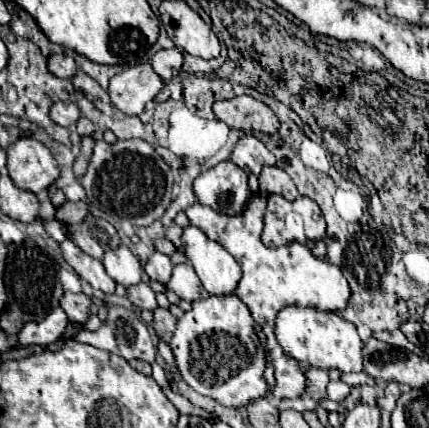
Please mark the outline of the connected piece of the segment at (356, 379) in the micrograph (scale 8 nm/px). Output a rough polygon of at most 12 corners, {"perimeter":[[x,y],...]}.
{"perimeter":[[365,371],[343,373],[341,379],[351,387],[377,385]]}

